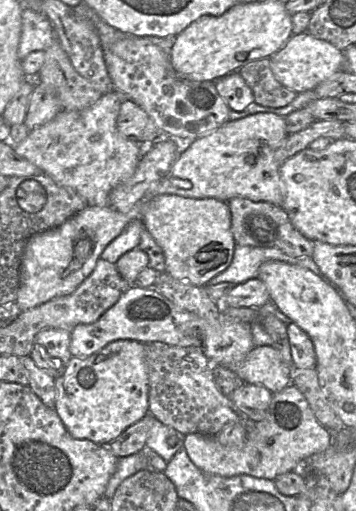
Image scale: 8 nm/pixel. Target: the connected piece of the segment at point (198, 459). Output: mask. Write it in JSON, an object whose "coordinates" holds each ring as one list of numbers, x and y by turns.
{"coordinates":[[291,383,273,394,265,418,252,425,242,444,225,446,215,436,187,434,182,447,193,464,206,474,223,477,249,475,275,481,280,475,299,469,312,455,331,445,333,434,319,423,305,396]]}

